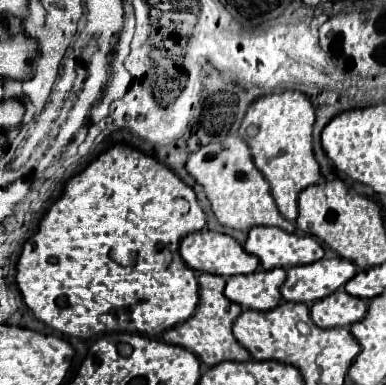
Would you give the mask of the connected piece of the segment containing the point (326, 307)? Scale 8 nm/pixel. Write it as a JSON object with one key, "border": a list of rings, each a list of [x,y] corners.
{"border":[[[339,290],[339,294],[331,294],[331,298],[323,298],[323,302],[315,302],[311,306],[311,320],[319,328],[349,326],[363,320],[365,314],[367,302],[347,294],[345,290]]]}

